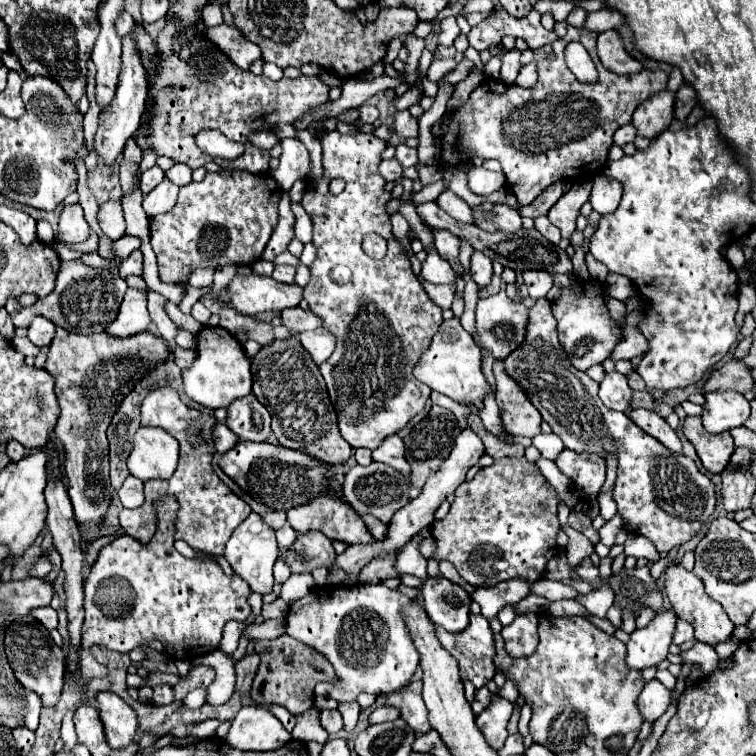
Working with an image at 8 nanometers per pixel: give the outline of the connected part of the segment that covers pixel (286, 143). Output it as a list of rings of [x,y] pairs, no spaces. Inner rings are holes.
[[[284,138],[284,140],[280,140],[280,144],[282,144],[280,166],[272,172],[272,176],[280,184],[280,188],[284,192],[288,192],[295,181],[306,177],[310,156],[306,146],[300,140]]]

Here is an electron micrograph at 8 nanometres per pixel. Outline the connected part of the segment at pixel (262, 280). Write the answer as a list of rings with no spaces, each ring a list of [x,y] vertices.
[[[236,274],[228,284],[230,304],[248,316],[260,312],[280,312],[298,306],[302,300],[302,288],[296,284],[282,284],[274,278],[250,274]]]

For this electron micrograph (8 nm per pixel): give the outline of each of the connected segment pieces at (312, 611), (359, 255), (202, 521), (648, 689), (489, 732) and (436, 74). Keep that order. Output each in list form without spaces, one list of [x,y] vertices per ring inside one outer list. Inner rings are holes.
[[[384,584],[316,588],[294,602],[286,616],[286,634],[326,654],[340,678],[338,684],[316,684],[314,694],[328,696],[336,702],[352,702],[360,692],[378,696],[406,686],[420,662],[402,616],[410,604],[412,598],[398,590],[390,590]]]
[[[334,130],[332,134],[322,134],[322,136],[320,136],[320,142],[322,142],[322,150],[324,150],[324,152],[322,152],[324,178],[322,178],[322,180],[306,180],[306,192],[304,192],[304,198],[302,198],[302,202],[300,202],[300,204],[304,206],[304,210],[308,212],[308,216],[312,218],[312,224],[314,224],[314,238],[312,238],[312,244],[314,244],[316,250],[318,250],[318,256],[316,256],[314,264],[310,266],[312,278],[310,278],[308,286],[304,288],[304,298],[306,298],[306,302],[310,304],[310,308],[312,308],[318,316],[322,316],[324,328],[330,330],[330,332],[336,336],[336,340],[338,340],[338,342],[336,342],[334,354],[332,354],[324,364],[320,364],[320,372],[322,372],[322,376],[324,376],[324,380],[326,380],[330,400],[332,400],[334,410],[336,410],[336,414],[338,414],[338,428],[340,428],[344,440],[352,444],[352,448],[370,448],[370,450],[374,450],[374,448],[378,448],[378,446],[382,444],[382,440],[384,440],[386,436],[396,434],[396,432],[398,432],[400,428],[404,428],[418,412],[422,412],[426,400],[430,398],[430,388],[426,388],[426,384],[418,382],[418,380],[414,378],[412,372],[414,372],[418,360],[422,358],[424,350],[430,346],[432,336],[438,332],[438,326],[442,324],[442,308],[436,306],[436,304],[428,298],[428,294],[426,294],[424,288],[422,288],[422,284],[418,282],[418,278],[414,276],[414,272],[412,272],[412,268],[410,268],[410,260],[404,256],[402,248],[398,246],[398,242],[396,242],[394,236],[392,236],[390,218],[388,218],[388,214],[384,212],[384,206],[386,206],[386,202],[390,200],[390,192],[386,190],[386,182],[382,180],[382,176],[378,176],[378,172],[376,172],[376,166],[378,166],[378,162],[380,162],[382,150],[386,148],[386,142],[380,140],[380,138],[374,136],[374,134],[344,136],[344,134],[340,134],[338,130]],[[332,178],[342,178],[342,180],[346,182],[346,188],[344,188],[338,196],[334,196],[334,194],[328,192],[328,182],[330,182]],[[372,232],[378,234],[378,236],[382,236],[384,240],[388,240],[388,254],[386,254],[382,260],[374,260],[374,258],[366,256],[364,250],[362,250],[362,240],[364,240],[364,236],[366,236],[366,234],[372,234]]]
[[[152,390],[144,402],[142,402],[142,426],[158,426],[166,432],[170,432],[180,442],[180,462],[172,478],[168,480],[148,480],[144,482],[145,501],[136,510],[122,510],[120,512],[120,526],[130,534],[132,538],[140,542],[148,542],[156,528],[156,506],[154,502],[160,496],[176,496],[180,510],[176,514],[174,526],[174,540],[188,542],[194,550],[204,550],[210,554],[222,554],[224,546],[232,534],[232,530],[252,512],[252,508],[238,498],[212,470],[210,460],[214,454],[214,444],[210,440],[210,428],[216,424],[212,414],[204,414],[200,410],[188,408],[180,402],[178,394],[174,390]],[[166,392],[166,394],[164,394]]]
[[[658,680],[646,682],[642,694],[638,696],[638,708],[644,720],[654,722],[666,712],[668,706],[670,706],[670,690],[666,690]]]
[[[494,696],[492,706],[486,708],[480,716],[476,716],[476,726],[484,734],[486,742],[492,750],[500,750],[504,746],[504,740],[508,738],[506,724],[512,714],[512,704],[500,696]]]
[[[453,58],[433,60],[431,66],[427,71],[427,78],[431,82],[437,83],[448,72],[455,69],[456,66],[457,66],[457,62]]]

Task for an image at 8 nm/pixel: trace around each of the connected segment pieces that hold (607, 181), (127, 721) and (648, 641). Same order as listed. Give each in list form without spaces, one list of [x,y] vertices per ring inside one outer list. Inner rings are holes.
[[[596,176],[590,202],[598,214],[610,214],[618,208],[622,198],[622,184],[610,176]]]
[[[102,692],[96,698],[96,708],[104,722],[104,732],[110,748],[126,748],[136,742],[138,716],[136,712],[114,692]]]
[[[662,612],[656,614],[646,628],[634,630],[626,644],[628,650],[626,666],[630,670],[644,670],[660,664],[666,658],[668,648],[672,644],[674,626],[676,626],[676,614]]]

